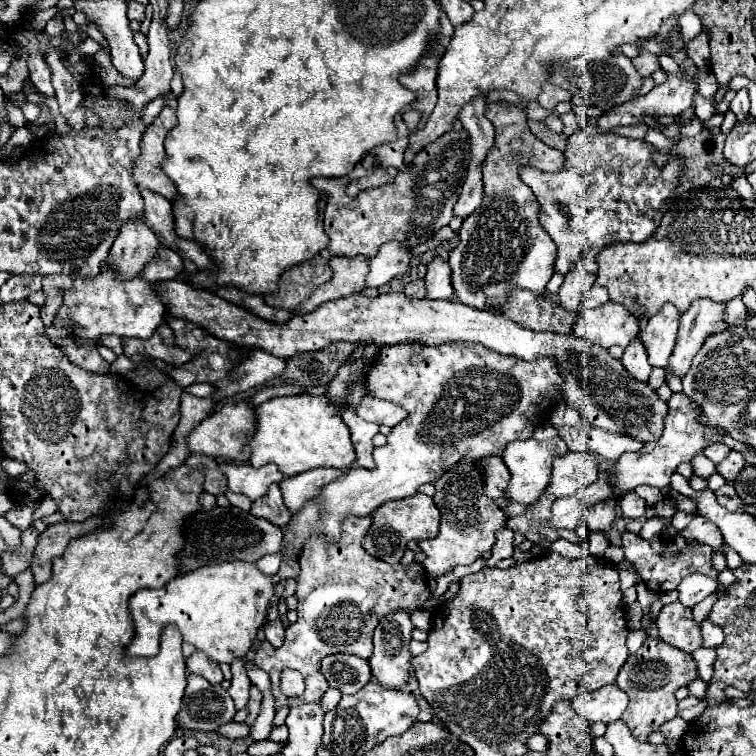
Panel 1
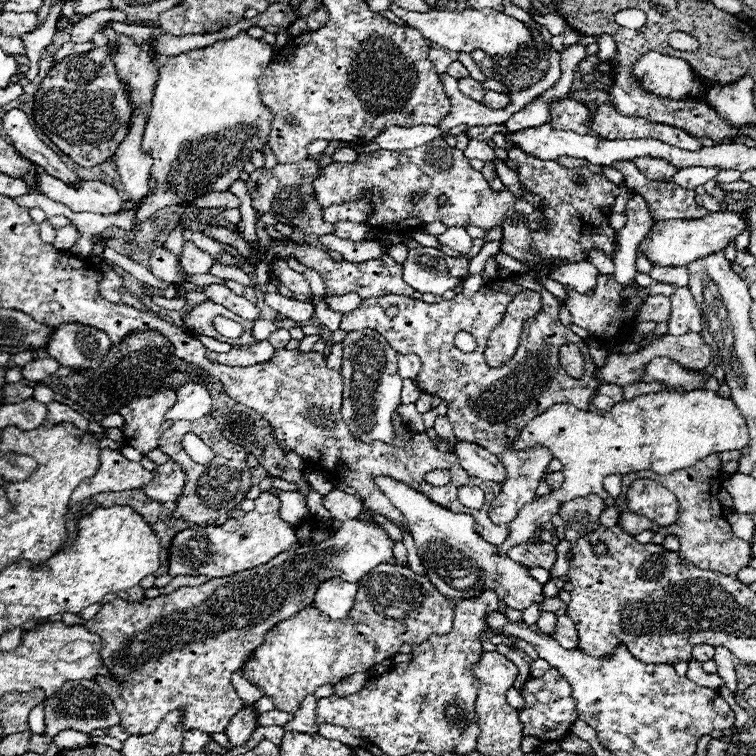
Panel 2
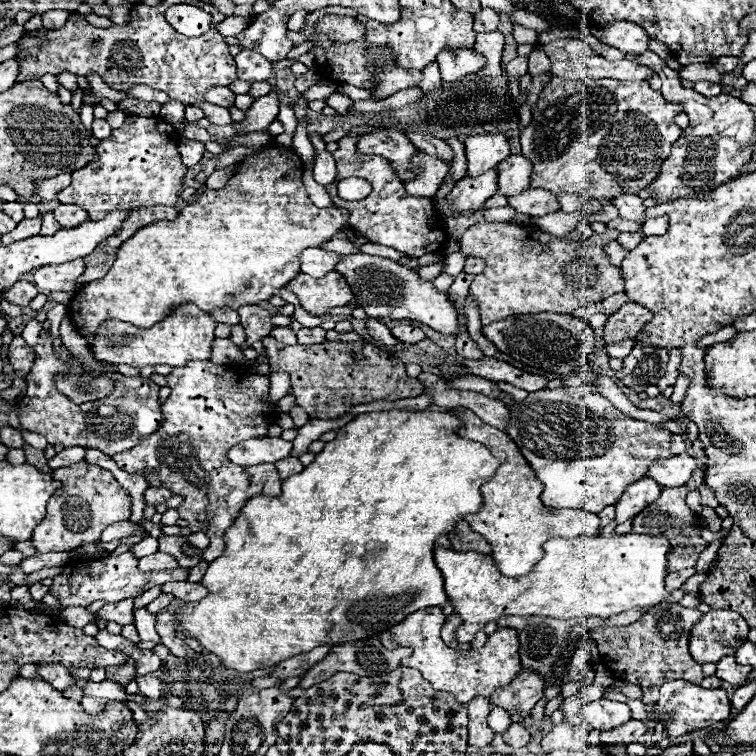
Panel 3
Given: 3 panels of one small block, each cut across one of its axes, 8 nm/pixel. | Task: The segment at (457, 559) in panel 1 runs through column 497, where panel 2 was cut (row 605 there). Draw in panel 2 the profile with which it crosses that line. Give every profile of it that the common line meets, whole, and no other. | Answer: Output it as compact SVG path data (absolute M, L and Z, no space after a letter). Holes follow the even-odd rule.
M374 476L372 478L374 484L384 490L384 494L388 496L388 500L392 502L392 506L396 506L396 510L400 510L406 518L406 524L414 536L414 544L416 544L416 550L420 552L418 556L424 560L422 566L428 568L424 570L428 578L432 578L432 584L440 590L440 594L448 596L448 598L454 598L454 600L464 600L464 598L476 598L480 596L482 592L486 590L494 590L498 600L504 602L506 608L514 608L514 610L520 610L524 612L528 606L532 604L542 604L544 602L544 594L542 594L542 584L536 582L532 576L530 576L530 568L520 564L520 562L514 562L510 560L506 554L496 554L496 546L486 542L476 530L474 530L474 518L470 514L454 514L450 512L448 508L440 506L440 504L434 504L426 494L420 494L418 490L410 488L408 484L404 482L398 482L390 476ZM472 574L472 584L468 584L470 580L460 580L464 576L470 576ZM456 580L460 580L464 586L462 588L456 588L452 584L456 584Z

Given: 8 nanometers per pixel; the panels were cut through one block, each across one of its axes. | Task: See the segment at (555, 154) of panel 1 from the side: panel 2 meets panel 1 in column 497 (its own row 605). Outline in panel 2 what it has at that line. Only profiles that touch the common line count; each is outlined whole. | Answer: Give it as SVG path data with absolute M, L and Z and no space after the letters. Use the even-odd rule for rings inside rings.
M344 520L342 526L336 530L336 534L330 536L330 538L326 538L324 542L314 544L314 546L296 546L296 548L292 546L292 550L286 550L284 554L278 554L276 558L272 558L272 562L266 562L264 566L256 566L256 568L252 568L252 570L242 570L240 574L232 574L232 576L208 580L206 584L194 586L194 588L192 588L192 586L182 586L182 588L174 590L172 594L158 596L158 598L146 598L146 600L140 602L140 604L128 604L126 600L116 598L116 600L112 600L112 602L104 604L104 606L100 608L100 612L98 612L92 620L86 620L86 622L84 622L84 626L86 626L90 632L94 632L94 634L98 634L98 636L102 638L100 656L102 656L104 664L108 666L108 670L110 670L114 676L122 678L122 680L96 678L96 682L102 686L104 694L110 698L110 702L112 702L114 708L116 708L116 712L120 714L120 724L122 724L122 728L124 728L128 734L132 734L132 736L152 734L152 732L158 728L158 724L164 720L164 716L166 716L168 712L172 712L172 710L176 710L176 708L184 708L184 706L188 708L188 710L186 710L186 716L184 716L184 726L186 726L188 730L202 730L202 732L210 732L210 734L212 734L212 732L224 732L224 728L228 726L228 722L230 722L230 720L240 712L240 708L242 708L242 700L240 700L240 696L236 694L236 690L232 688L230 676L232 676L232 672L238 670L244 662L248 662L248 658L252 656L252 652L262 644L266 632L268 632L270 628L274 628L278 622L288 620L288 618L292 618L294 614L298 614L302 608L310 606L312 600L314 600L314 592L316 592L316 588L318 588L320 582L330 580L330 578L342 578L342 580L346 580L346 582L358 582L364 574L368 574L368 572L370 572L372 568L376 568L378 564L392 564L392 562L394 562L392 548L394 548L394 540L386 534L386 530L384 530L380 524L376 524L376 522L362 522L362 520Z

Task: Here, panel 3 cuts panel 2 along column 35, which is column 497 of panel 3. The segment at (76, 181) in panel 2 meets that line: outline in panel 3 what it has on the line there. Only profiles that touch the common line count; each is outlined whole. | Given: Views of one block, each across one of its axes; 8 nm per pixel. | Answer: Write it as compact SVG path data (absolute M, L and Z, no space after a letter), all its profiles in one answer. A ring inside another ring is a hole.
M502 132L492 134L470 134L464 140L466 158L468 158L468 174L480 174L482 170L490 170L510 154L508 138Z

